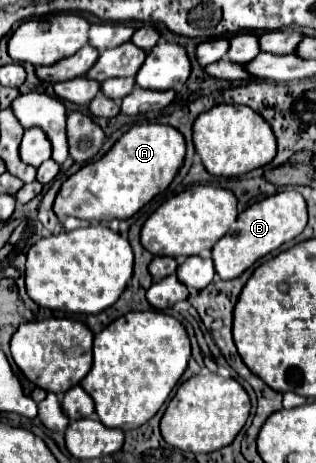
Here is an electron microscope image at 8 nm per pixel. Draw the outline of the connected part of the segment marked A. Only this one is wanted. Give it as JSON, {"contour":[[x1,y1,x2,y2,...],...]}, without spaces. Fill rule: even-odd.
{"contour":[[170,125,132,127,104,157,82,167,62,183,62,189,54,201,54,213,100,223,130,219,172,183,184,163,184,155,186,143,178,129]]}

